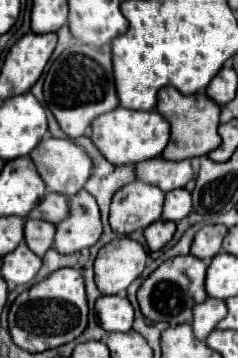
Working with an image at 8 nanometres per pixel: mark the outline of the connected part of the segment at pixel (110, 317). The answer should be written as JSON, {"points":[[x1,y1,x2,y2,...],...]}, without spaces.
{"points":[[100,296,96,300,96,314,100,326,106,332,128,332,134,322,134,310,128,298,122,296]]}

